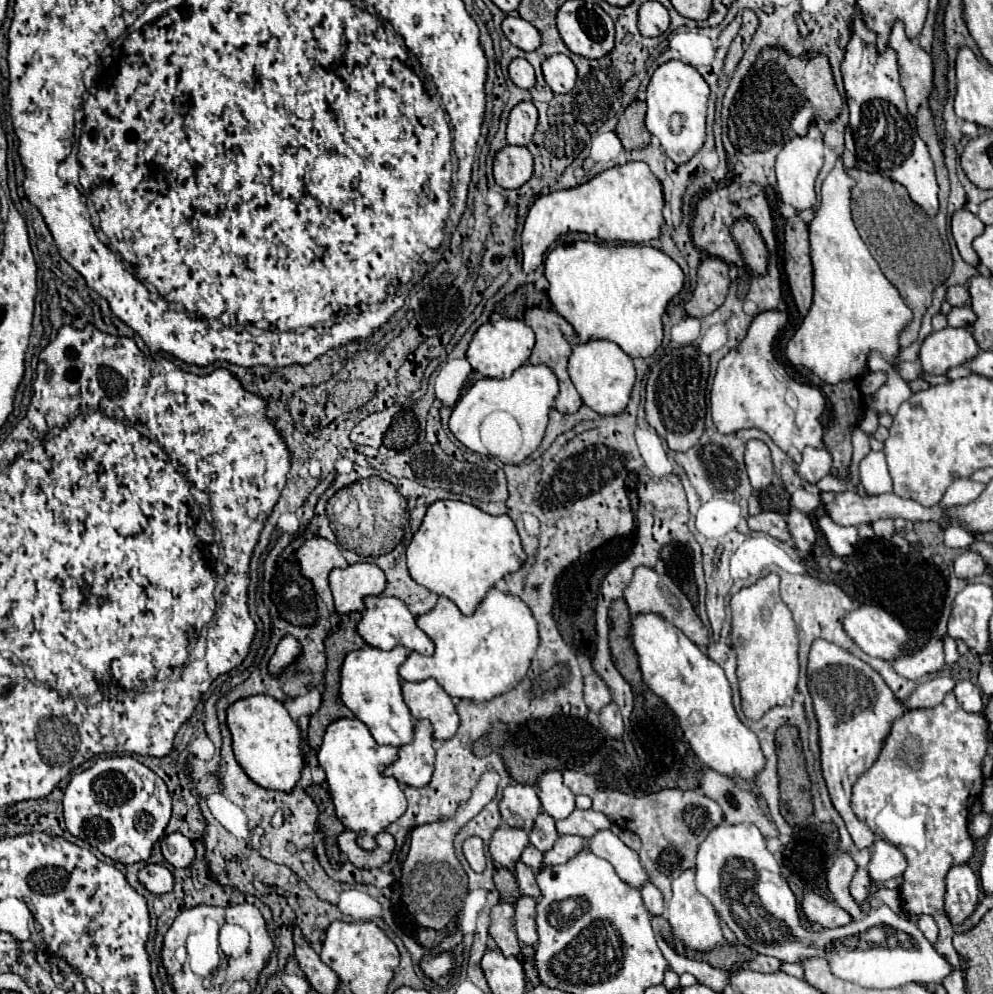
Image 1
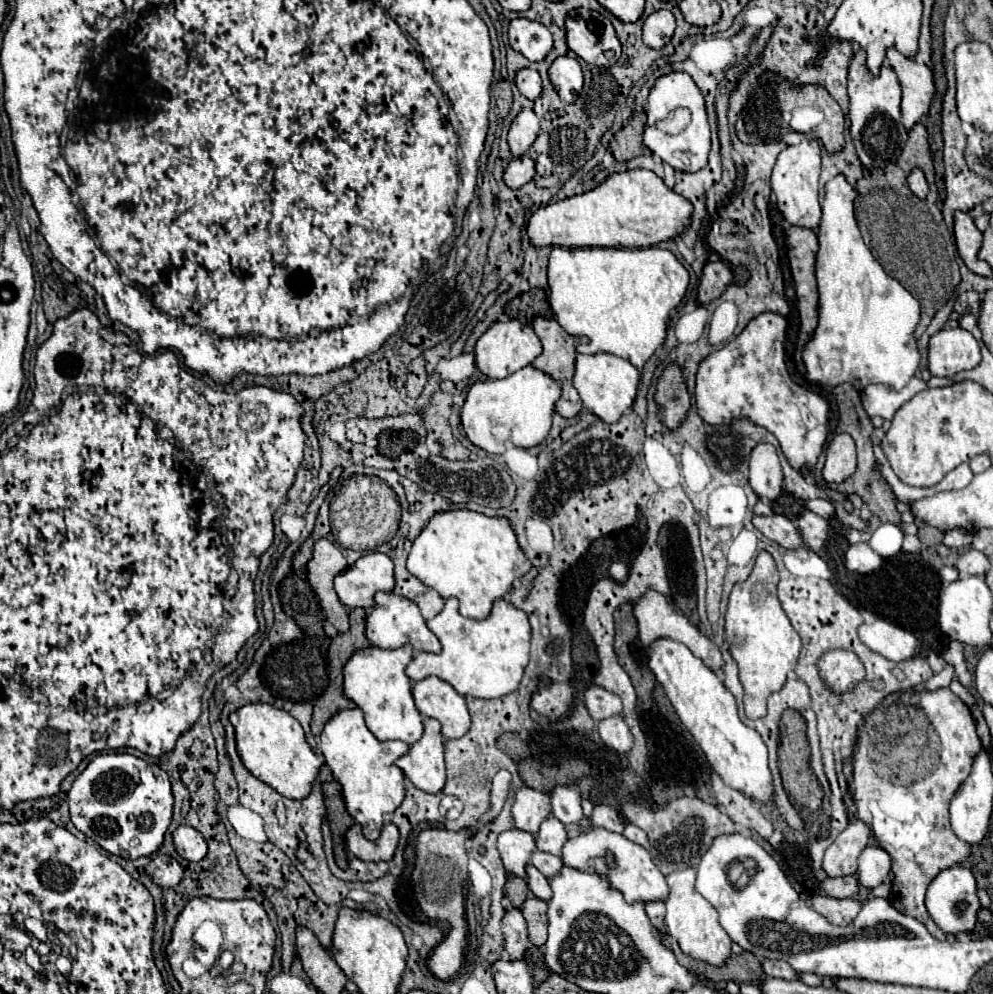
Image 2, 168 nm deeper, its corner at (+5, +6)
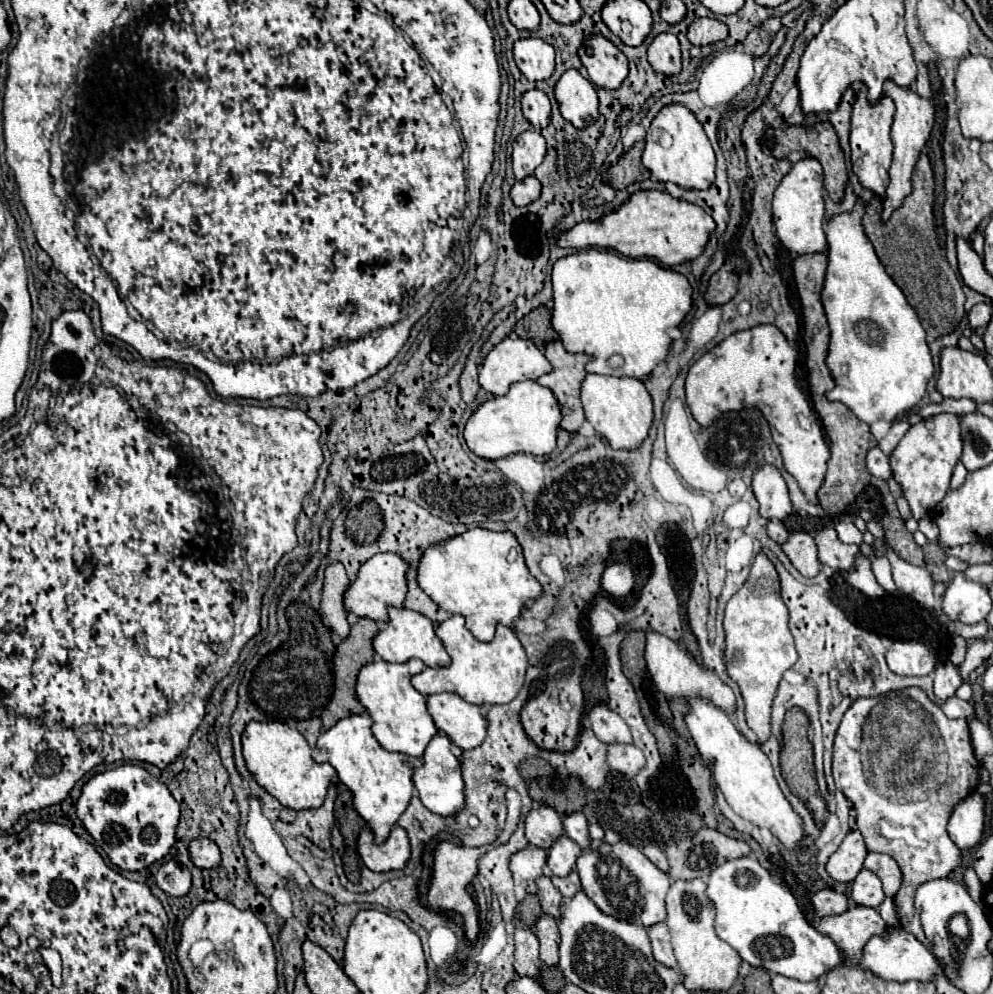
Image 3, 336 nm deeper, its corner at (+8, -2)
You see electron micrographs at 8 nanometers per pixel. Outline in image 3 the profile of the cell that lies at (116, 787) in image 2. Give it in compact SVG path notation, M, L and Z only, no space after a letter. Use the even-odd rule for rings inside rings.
M124 764L98 772L84 784L76 802L76 814L112 864L122 870L142 870L170 852L180 808L166 784L140 766Z

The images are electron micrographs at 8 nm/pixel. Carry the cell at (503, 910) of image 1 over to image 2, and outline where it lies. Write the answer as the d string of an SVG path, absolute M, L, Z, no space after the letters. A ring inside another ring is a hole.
M513 908L505 912L503 916L503 934L505 934L505 950L511 956L511 960L523 960L525 952L531 948L531 942L527 938L527 924L521 914L521 910Z

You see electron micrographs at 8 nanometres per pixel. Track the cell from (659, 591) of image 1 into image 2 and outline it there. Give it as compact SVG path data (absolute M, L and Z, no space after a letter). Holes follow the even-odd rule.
M649 590L645 596L641 596L641 598L637 600L635 608L633 608L633 614L635 614L635 618L637 618L637 624L639 624L639 640L641 640L641 644L643 644L645 650L649 648L649 644L653 644L653 640L669 638L669 640L677 640L677 642L685 644L709 670L717 672L717 670L723 668L725 662L723 662L723 658L721 658L719 648L717 648L707 636L703 636L693 624L689 624L689 620L687 620L683 614L679 614L679 612L675 610L675 606L667 604L665 596L661 596L659 592Z

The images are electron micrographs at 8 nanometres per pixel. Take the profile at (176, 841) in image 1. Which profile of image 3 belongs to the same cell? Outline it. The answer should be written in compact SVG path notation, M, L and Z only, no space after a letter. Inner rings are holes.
M194 838L188 844L188 852L196 868L214 868L220 864L218 846L210 838Z

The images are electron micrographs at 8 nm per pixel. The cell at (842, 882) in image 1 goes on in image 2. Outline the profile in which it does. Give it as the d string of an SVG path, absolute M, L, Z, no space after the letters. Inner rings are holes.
M851 820L849 826L827 848L823 870L827 876L849 876L857 872L857 858L869 844L871 830L861 820Z

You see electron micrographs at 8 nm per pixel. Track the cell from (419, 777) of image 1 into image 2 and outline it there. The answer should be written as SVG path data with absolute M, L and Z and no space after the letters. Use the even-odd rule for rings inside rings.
M425 718L423 726L425 726L423 738L415 742L409 754L401 756L395 764L419 790L439 794L447 780L441 724L433 718Z

